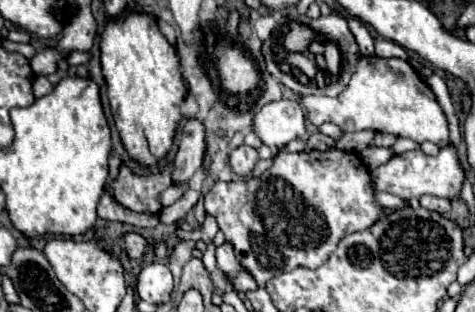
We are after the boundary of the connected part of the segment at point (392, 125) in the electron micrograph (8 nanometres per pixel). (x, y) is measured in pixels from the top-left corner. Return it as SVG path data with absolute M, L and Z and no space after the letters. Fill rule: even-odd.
M362 58L358 62L358 70L352 76L350 84L336 96L304 96L304 108L308 110L308 120L314 126L322 126L324 122L332 122L342 128L342 132L388 132L402 138L412 138L418 144L434 142L440 148L450 146L448 120L436 102L434 92L426 82L418 76L418 72L400 58Z

